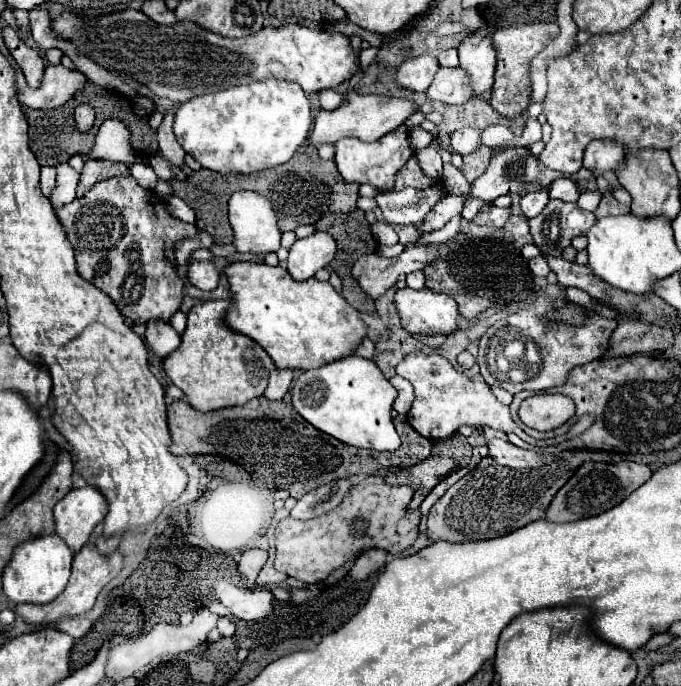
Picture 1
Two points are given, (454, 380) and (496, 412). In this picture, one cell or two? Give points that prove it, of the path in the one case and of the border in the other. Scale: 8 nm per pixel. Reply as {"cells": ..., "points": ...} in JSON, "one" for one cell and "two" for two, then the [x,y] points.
{"cells":"one","points":[[472,397]]}

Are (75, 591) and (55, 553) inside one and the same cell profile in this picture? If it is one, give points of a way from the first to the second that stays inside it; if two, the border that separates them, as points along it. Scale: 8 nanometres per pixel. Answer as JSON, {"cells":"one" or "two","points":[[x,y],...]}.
{"cells":"two","points":[[13,606],[19,606],[27,603],[45,604],[54,601],[65,590],[65,587],[69,582],[72,571],[74,554]]}

